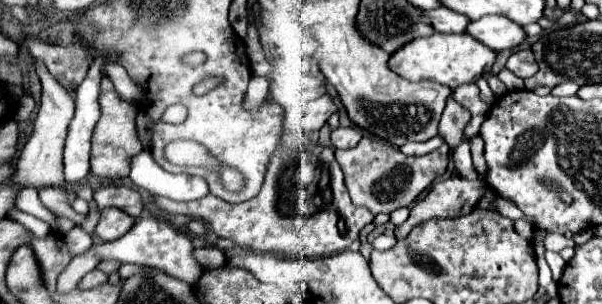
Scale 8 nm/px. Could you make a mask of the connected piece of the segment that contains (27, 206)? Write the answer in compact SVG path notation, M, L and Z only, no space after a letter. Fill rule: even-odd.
M21 189L19 191L19 197L17 197L17 205L19 205L19 209L21 211L25 211L25 213L31 213L31 215L35 215L35 217L39 217L41 221L45 221L49 227L51 227L51 231L59 231L57 229L57 221L55 221L55 215L39 201L39 197L37 197L37 191L35 189Z

